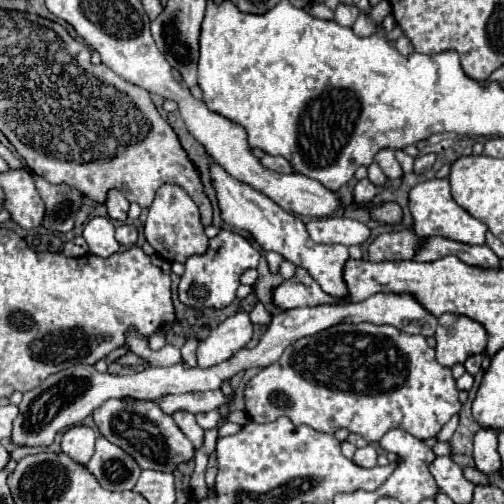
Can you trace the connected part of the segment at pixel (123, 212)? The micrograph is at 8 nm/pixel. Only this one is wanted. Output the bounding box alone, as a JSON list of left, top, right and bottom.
[105,189,129,221]

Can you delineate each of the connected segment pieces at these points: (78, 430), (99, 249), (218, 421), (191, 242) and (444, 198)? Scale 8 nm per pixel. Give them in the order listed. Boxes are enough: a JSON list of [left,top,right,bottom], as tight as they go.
[[61,425,97,463],[83,217,121,257],[197,411,225,431],[145,185,207,263],[409,179,487,245]]

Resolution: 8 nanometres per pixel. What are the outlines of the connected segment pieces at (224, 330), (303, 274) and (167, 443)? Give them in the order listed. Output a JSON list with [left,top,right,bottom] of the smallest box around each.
[[197,311,253,369],[273,269,341,309],[93,399,195,473]]

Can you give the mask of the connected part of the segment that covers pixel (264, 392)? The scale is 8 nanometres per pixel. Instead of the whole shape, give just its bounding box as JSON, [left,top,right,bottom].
[245,325,461,441]

